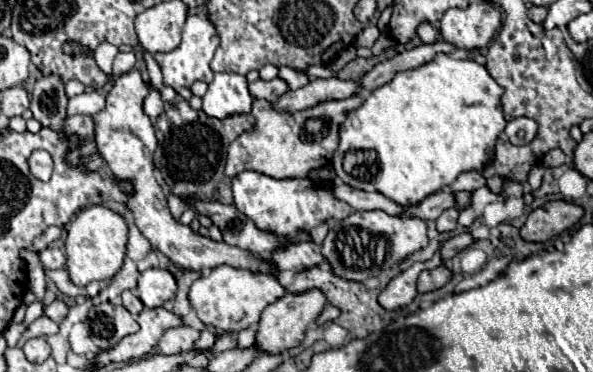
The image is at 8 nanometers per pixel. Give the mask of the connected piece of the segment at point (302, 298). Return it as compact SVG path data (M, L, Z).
M305 291L303 295L285 293L283 299L277 299L271 303L271 307L265 307L259 327L257 327L257 347L265 353L281 353L285 349L291 349L303 341L303 333L311 321L315 321L323 309L327 299L319 295L319 291Z

